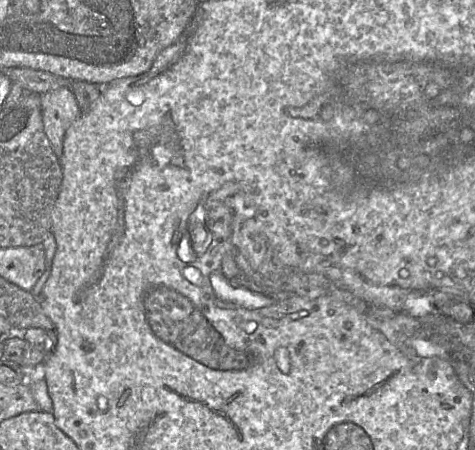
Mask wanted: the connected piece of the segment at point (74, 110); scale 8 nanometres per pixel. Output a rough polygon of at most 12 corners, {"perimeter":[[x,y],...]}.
{"perimeter":[[72,90],[42,94],[45,134],[60,159],[66,131],[83,111]]}

